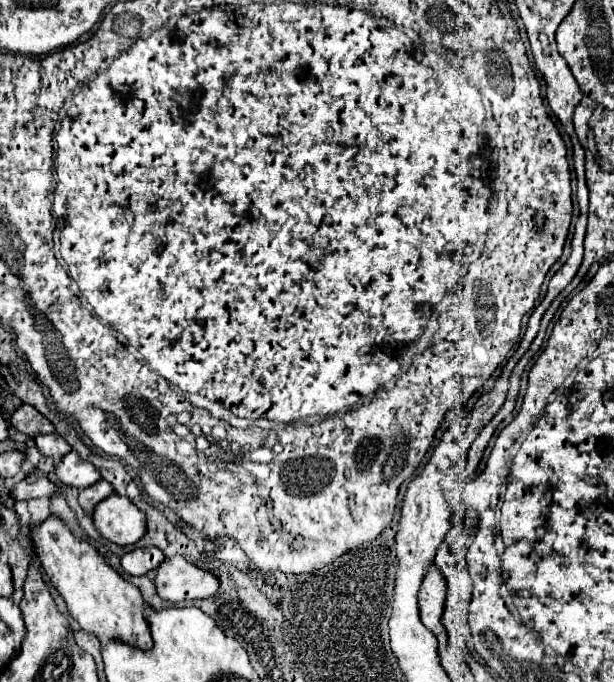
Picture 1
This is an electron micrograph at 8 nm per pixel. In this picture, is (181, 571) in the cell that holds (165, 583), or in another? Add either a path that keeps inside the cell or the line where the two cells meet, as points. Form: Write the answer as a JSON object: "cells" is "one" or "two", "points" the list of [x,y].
{"cells":"one","points":[[175,581]]}

